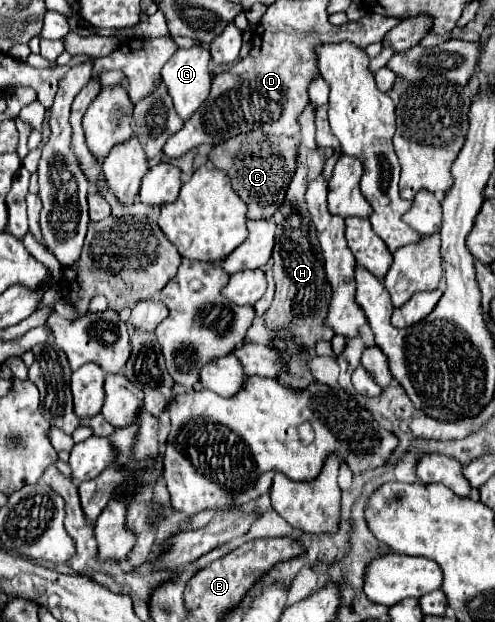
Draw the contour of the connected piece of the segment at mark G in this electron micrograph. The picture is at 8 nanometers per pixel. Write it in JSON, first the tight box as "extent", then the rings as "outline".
{"extent":[162,43,210,121],"outline":[[[204,43],[178,49],[162,69],[162,81],[174,99],[176,113],[186,121],[210,93],[210,51]]]}

